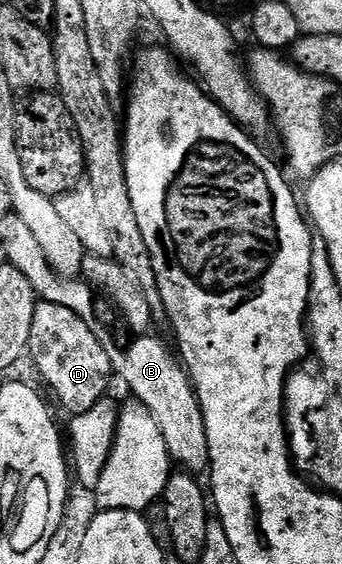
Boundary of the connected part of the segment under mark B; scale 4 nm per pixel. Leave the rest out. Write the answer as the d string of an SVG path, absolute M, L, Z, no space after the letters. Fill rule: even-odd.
M137 337L136 343L118 358L118 378L132 389L131 397L141 402L154 416L154 420L158 420L158 428L162 428L162 436L166 440L169 459L193 476L203 475L203 470L205 473L209 469L208 441L196 390L173 347L171 350L162 339L152 337Z

